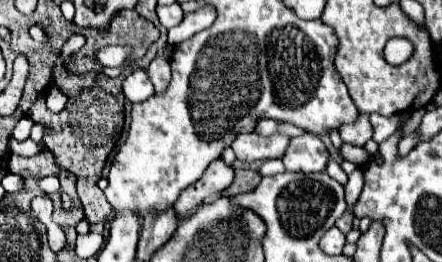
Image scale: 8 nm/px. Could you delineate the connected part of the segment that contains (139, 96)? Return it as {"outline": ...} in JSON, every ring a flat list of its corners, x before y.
{"outline":[[136,68,130,76,126,76,124,80,124,94,128,102,144,102,154,94,154,86,146,74,144,68]]}

